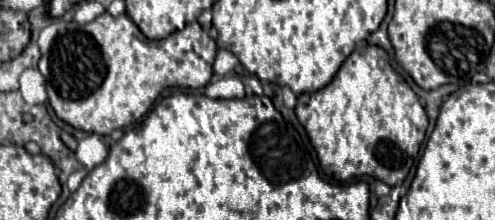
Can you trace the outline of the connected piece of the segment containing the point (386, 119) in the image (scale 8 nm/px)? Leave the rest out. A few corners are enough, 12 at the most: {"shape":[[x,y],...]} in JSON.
{"shape":[[377,45],[295,113],[323,173],[401,185],[427,113]]}

